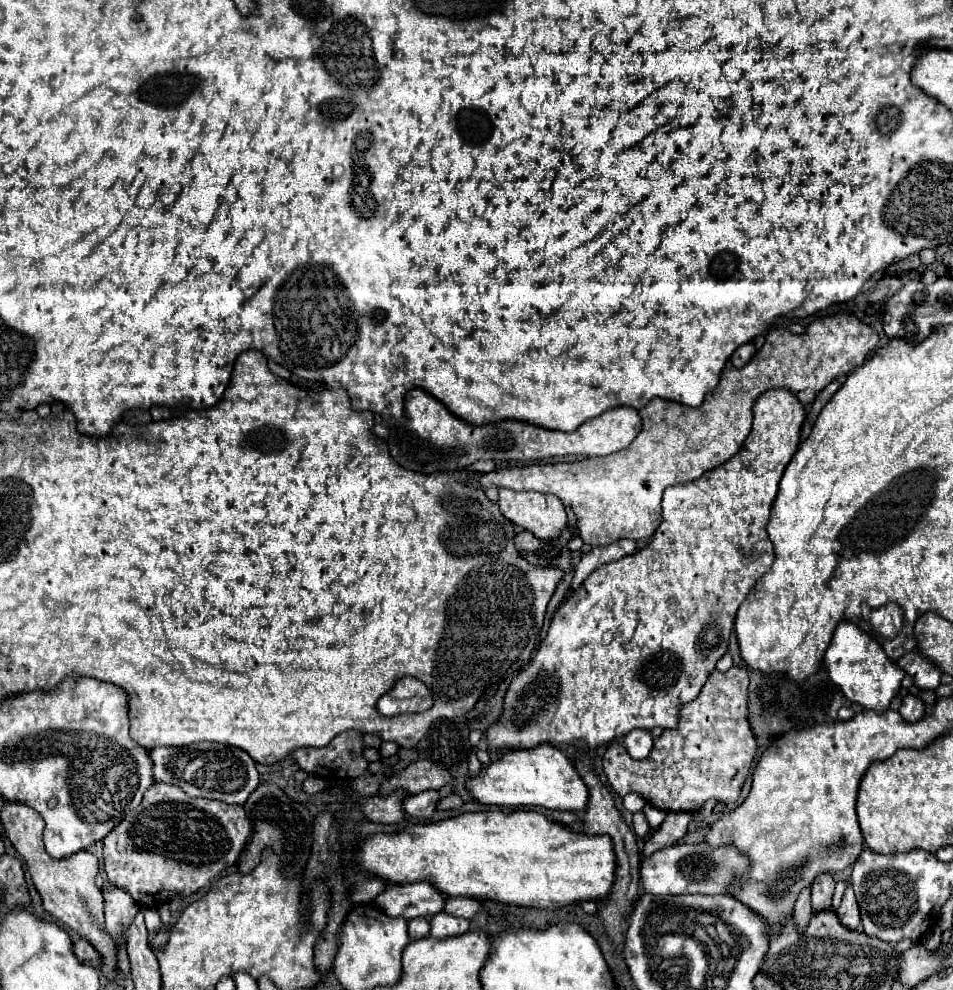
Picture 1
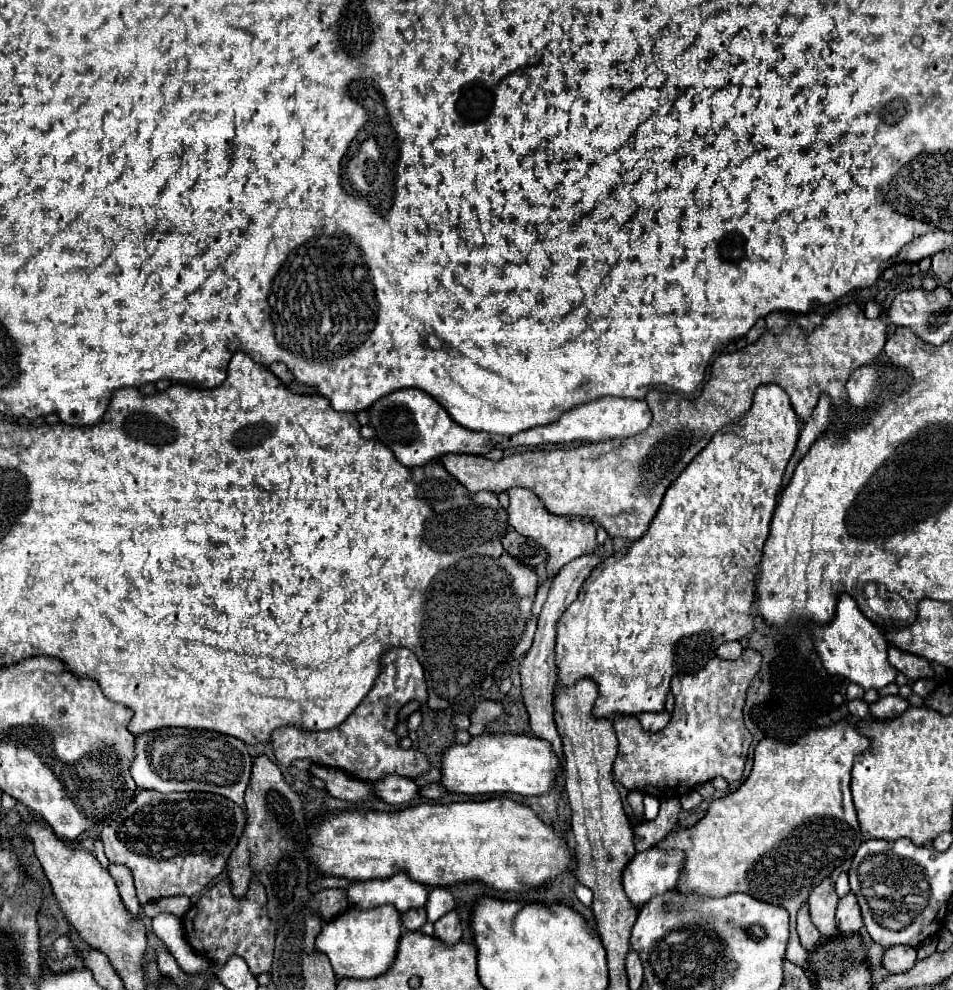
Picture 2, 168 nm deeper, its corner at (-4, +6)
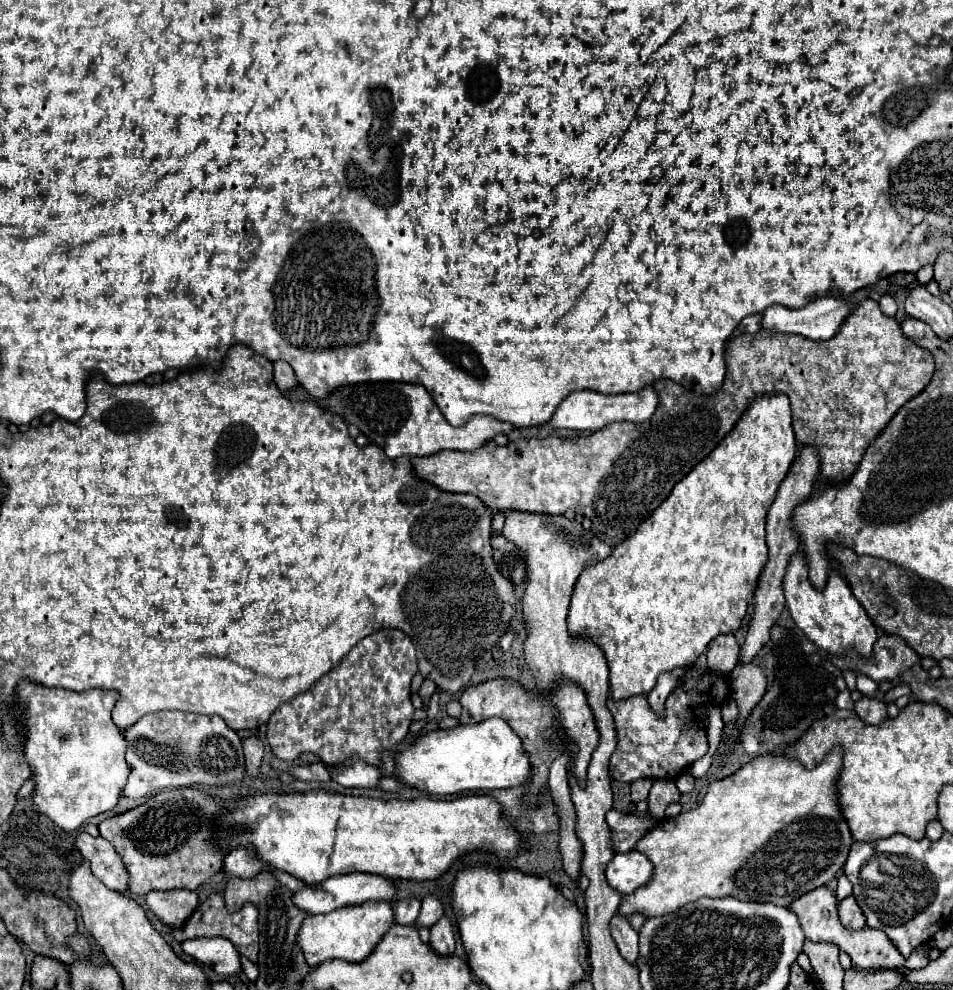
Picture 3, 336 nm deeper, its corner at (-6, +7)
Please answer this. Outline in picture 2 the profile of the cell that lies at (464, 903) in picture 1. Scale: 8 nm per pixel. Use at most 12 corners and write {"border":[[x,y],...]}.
{"border":[[432,888],[426,912],[436,922],[456,908],[446,888]]}

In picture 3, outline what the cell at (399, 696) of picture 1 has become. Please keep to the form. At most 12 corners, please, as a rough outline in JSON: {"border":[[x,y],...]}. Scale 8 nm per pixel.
{"border":[[362,641],[280,705],[266,739],[294,761],[380,765],[414,717],[416,649]]}

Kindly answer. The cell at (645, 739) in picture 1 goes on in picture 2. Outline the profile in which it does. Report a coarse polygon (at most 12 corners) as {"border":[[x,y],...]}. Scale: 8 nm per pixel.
{"border":[[640,714],[638,720],[646,732],[662,730],[670,714]]}

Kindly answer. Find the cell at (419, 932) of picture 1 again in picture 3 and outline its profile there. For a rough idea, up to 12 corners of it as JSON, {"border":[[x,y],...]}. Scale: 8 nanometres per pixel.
{"border":[[398,899],[394,919],[398,925],[414,925],[420,901]]}

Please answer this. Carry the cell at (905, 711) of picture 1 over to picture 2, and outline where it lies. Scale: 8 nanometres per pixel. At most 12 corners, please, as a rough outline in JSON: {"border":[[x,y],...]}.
{"border":[[884,696],[870,706],[870,716],[894,720],[908,708],[900,696]]}

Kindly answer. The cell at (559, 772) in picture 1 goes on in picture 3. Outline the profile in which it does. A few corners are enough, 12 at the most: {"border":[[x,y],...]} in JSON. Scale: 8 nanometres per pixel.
{"border":[[504,719],[436,729],[396,753],[394,777],[456,795],[528,783]]}

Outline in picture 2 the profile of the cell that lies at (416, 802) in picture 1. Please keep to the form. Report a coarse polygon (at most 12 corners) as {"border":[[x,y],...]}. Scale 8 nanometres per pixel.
{"border":[[398,776],[374,784],[388,804],[418,800],[418,784]]}

